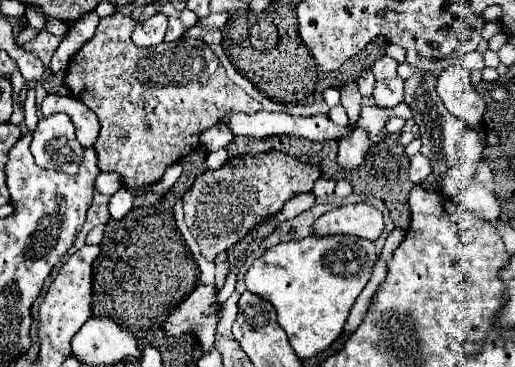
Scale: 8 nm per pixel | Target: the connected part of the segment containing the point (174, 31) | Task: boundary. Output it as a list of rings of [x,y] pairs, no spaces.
[[[169,17],[169,29],[167,29],[167,35],[165,35],[165,41],[171,43],[171,41],[177,41],[181,35],[185,33],[185,27],[183,23],[177,19],[177,17]]]

